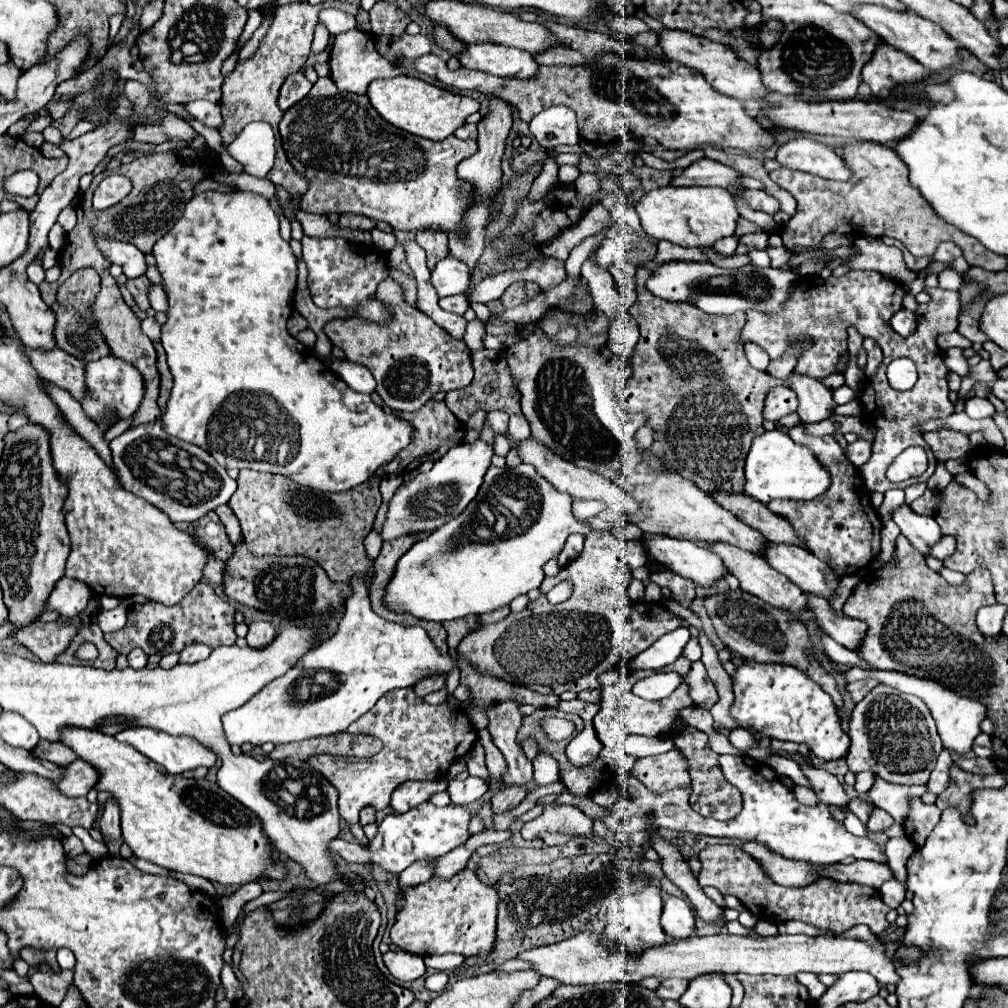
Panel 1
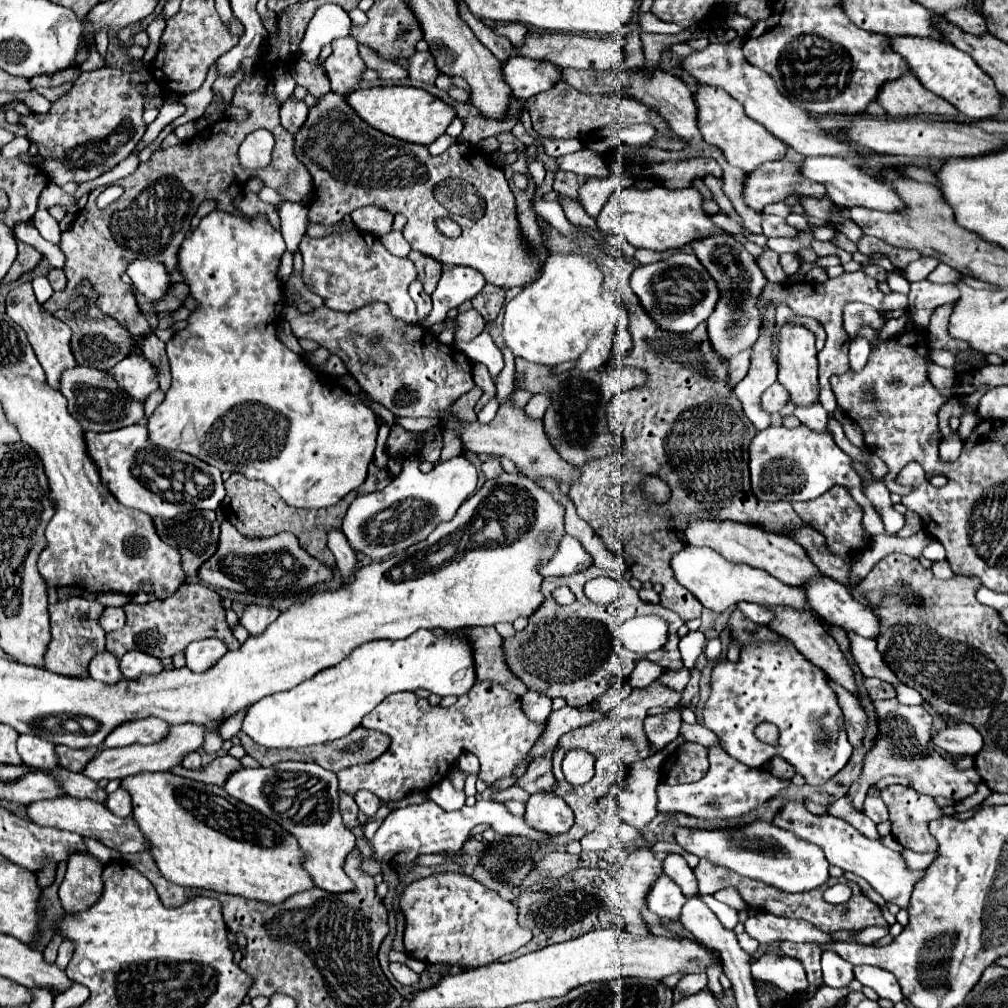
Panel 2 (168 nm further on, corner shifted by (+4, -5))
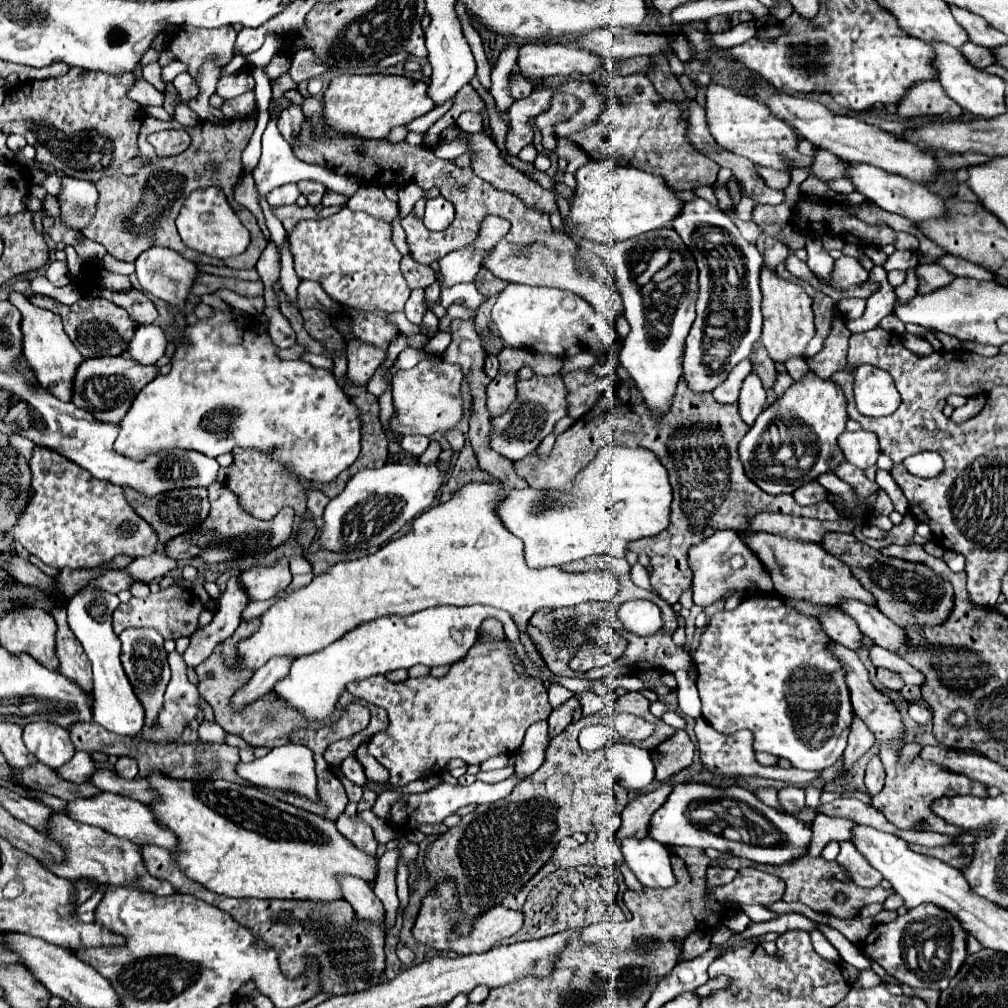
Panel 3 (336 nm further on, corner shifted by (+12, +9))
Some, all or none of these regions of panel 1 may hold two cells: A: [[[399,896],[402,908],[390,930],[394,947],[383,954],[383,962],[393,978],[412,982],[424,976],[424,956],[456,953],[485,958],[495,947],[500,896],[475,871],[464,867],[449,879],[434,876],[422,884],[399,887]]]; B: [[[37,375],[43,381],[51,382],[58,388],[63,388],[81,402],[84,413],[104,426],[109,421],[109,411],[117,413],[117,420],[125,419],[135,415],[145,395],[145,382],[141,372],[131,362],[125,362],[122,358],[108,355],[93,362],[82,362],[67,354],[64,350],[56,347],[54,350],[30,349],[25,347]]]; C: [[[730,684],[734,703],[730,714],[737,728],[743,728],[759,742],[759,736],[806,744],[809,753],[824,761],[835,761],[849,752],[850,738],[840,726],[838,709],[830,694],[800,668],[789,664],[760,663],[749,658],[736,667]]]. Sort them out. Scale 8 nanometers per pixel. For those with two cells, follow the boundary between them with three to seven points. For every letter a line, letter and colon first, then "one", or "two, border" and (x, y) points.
A: two, border (393, 947), (416, 953), (422, 957)
B: two, border (86, 363), (84, 366), (84, 381), (87, 392), (81, 403)
C: one

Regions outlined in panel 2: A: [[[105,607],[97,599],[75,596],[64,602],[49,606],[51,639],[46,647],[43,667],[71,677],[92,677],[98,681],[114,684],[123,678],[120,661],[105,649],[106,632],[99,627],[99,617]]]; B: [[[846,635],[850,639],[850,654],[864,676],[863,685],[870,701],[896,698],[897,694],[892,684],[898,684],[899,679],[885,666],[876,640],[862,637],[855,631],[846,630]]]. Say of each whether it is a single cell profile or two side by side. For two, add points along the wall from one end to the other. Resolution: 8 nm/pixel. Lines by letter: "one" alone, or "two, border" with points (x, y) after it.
A: two, border (106, 650), (99, 653), (87, 665), (89, 675)
B: two, border (864, 678), (877, 677), (891, 684)

